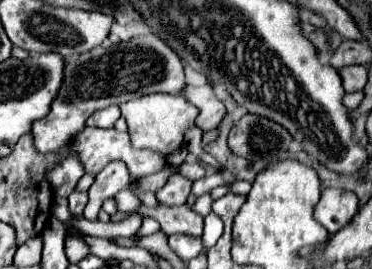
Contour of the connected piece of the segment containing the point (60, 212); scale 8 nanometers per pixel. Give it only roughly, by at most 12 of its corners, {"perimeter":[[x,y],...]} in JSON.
{"perimeter":[[53,199],[53,215],[59,221],[69,221],[69,207],[65,199]]}

